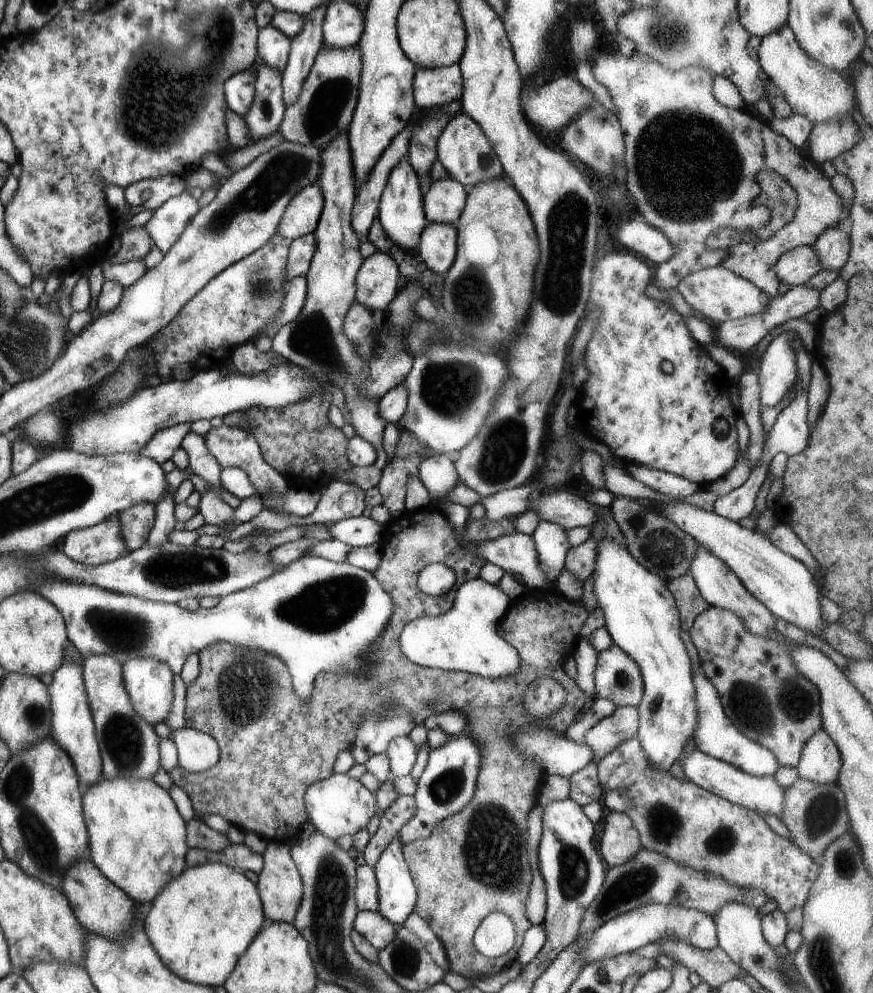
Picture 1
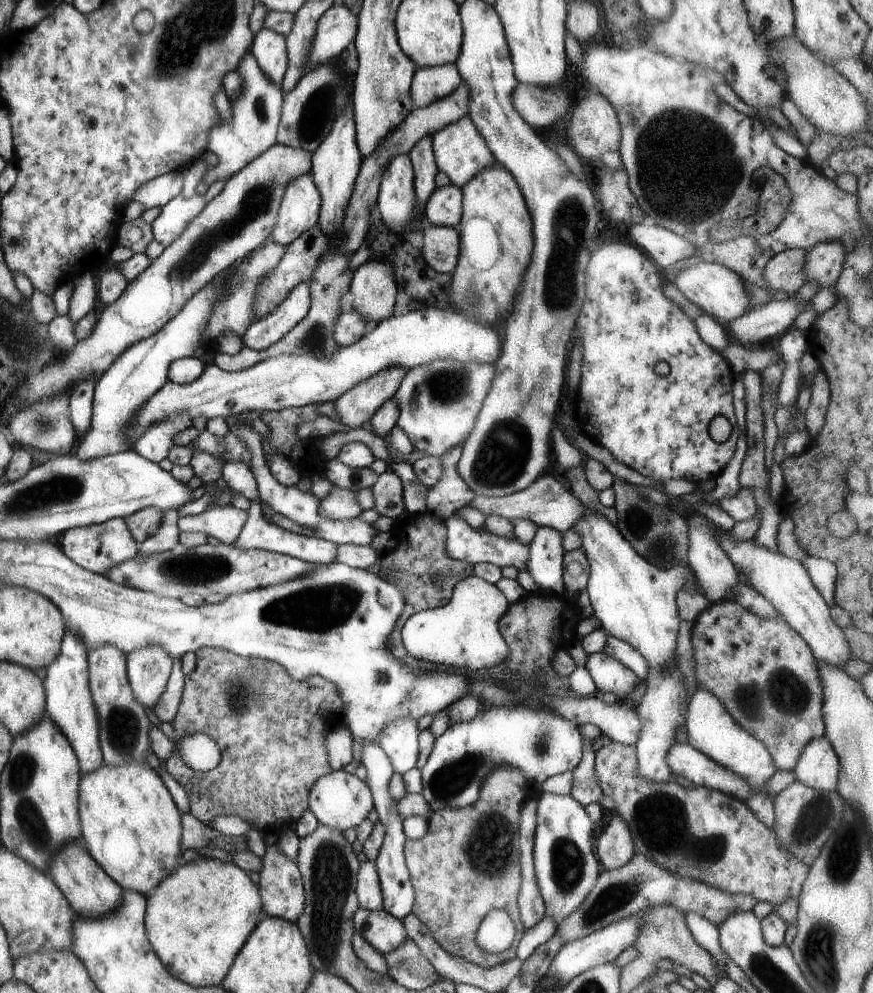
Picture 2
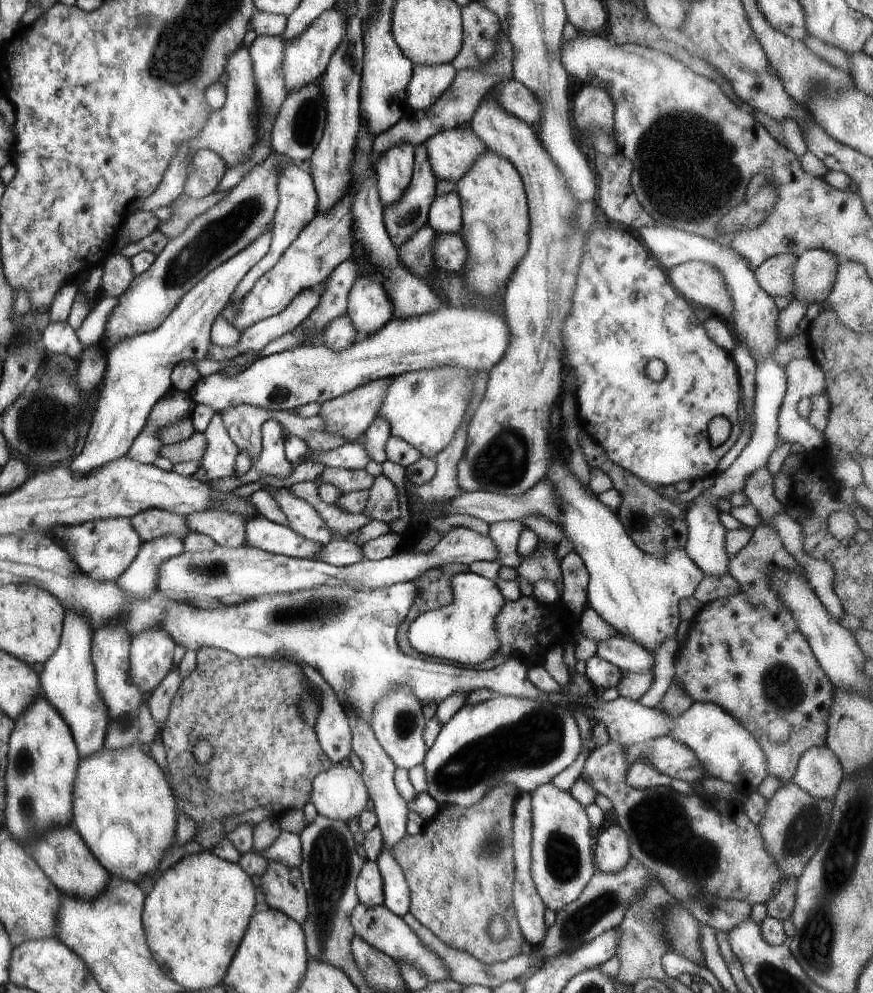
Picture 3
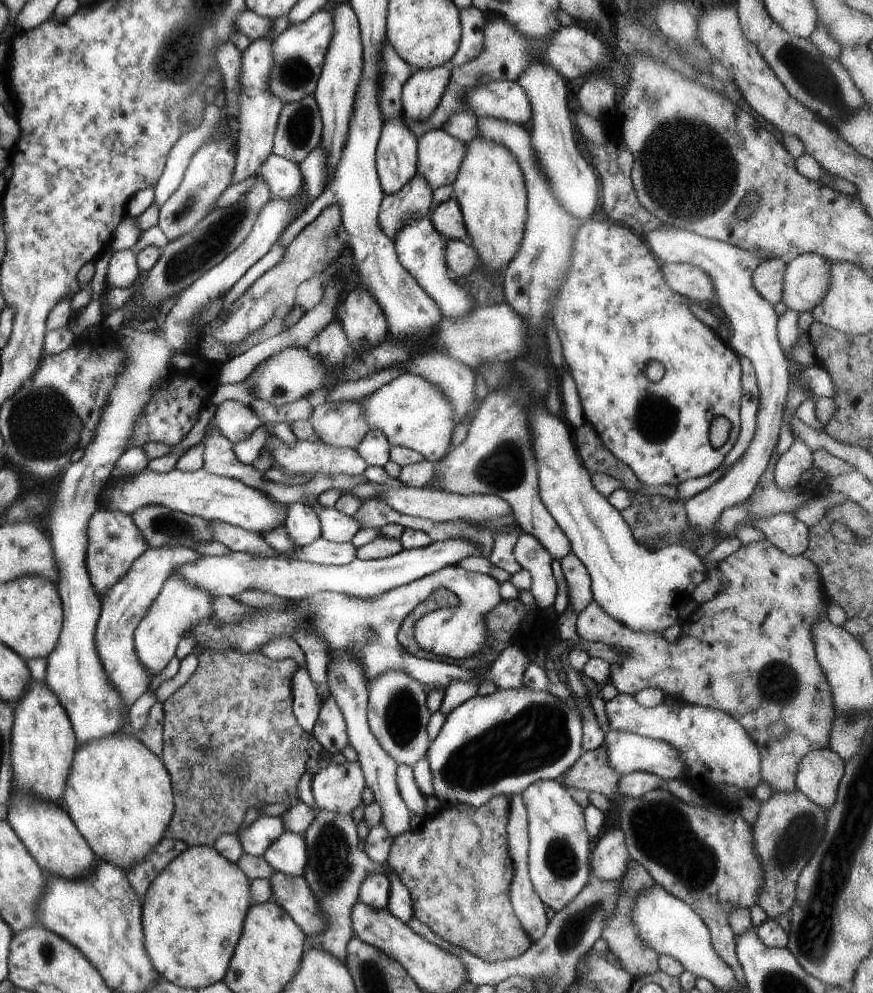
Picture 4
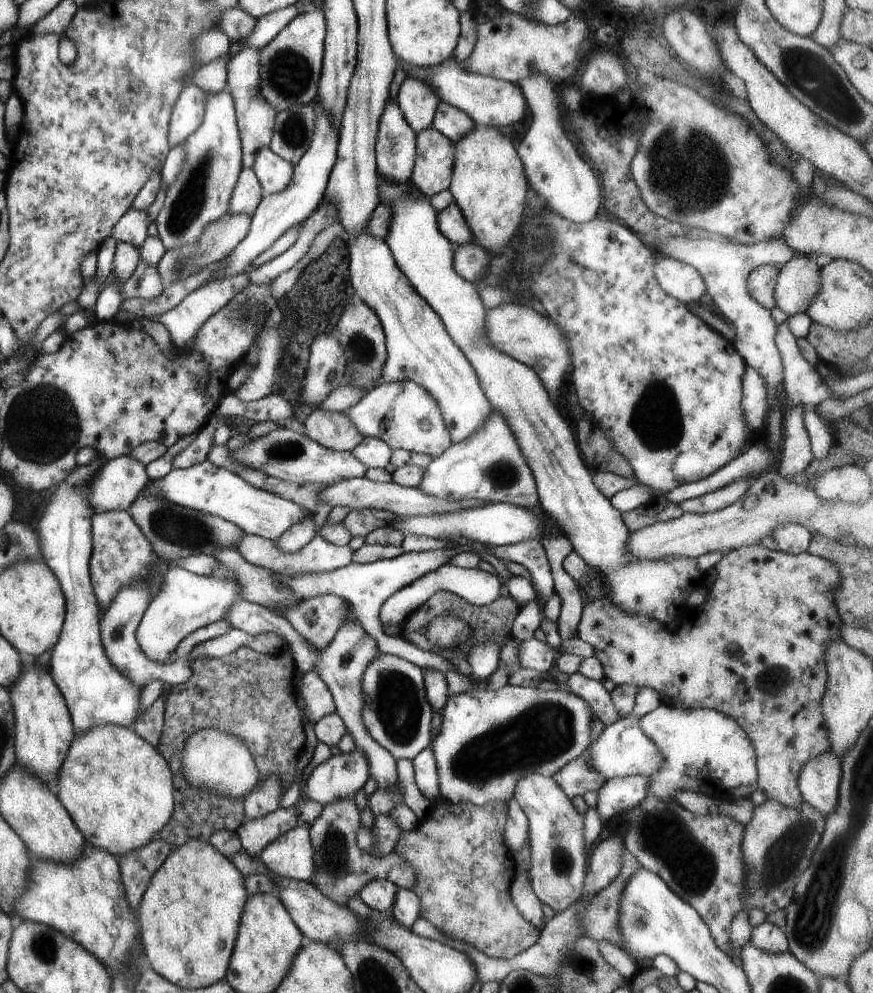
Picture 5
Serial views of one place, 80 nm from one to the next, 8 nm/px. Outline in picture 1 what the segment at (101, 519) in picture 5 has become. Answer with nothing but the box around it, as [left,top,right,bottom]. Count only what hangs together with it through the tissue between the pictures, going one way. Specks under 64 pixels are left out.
[57,514,129,565]

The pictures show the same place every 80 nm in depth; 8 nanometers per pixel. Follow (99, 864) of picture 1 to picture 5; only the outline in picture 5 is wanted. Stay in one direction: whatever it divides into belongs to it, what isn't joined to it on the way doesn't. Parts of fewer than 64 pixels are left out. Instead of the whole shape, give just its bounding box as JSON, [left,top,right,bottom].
[54,724,174,858]

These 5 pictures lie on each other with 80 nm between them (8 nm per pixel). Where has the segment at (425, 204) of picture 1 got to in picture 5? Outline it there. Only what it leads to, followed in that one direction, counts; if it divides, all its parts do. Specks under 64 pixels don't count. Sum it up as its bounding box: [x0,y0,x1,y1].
[436,201,473,246]

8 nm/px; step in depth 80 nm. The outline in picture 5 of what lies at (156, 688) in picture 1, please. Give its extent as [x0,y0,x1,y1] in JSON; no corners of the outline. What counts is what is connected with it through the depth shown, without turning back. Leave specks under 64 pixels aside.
[136,567,240,663]

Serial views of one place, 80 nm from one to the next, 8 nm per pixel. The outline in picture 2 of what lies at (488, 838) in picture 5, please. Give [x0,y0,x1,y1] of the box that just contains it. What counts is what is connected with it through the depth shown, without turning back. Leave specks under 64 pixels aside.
[404,763,527,969]

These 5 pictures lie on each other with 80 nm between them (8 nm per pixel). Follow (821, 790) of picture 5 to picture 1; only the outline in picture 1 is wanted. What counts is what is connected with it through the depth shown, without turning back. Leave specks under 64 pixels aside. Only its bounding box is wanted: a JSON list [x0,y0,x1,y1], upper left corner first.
[795,728,840,784]

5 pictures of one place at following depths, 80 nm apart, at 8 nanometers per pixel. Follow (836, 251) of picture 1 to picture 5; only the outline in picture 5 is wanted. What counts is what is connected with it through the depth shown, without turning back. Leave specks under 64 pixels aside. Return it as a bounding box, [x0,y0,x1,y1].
[773,256,820,317]

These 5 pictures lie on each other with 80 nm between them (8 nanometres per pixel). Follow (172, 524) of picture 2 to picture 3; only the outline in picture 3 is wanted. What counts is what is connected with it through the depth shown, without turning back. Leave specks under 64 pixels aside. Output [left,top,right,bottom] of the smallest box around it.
[114,534,183,599]

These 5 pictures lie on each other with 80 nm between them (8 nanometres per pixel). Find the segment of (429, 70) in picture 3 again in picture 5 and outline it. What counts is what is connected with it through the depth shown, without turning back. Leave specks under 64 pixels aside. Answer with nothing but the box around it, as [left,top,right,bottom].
[396,77,439,134]

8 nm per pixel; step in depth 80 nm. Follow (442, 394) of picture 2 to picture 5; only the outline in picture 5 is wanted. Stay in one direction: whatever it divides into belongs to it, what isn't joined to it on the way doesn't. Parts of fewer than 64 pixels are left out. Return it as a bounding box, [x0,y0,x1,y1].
[344,379,452,458]

